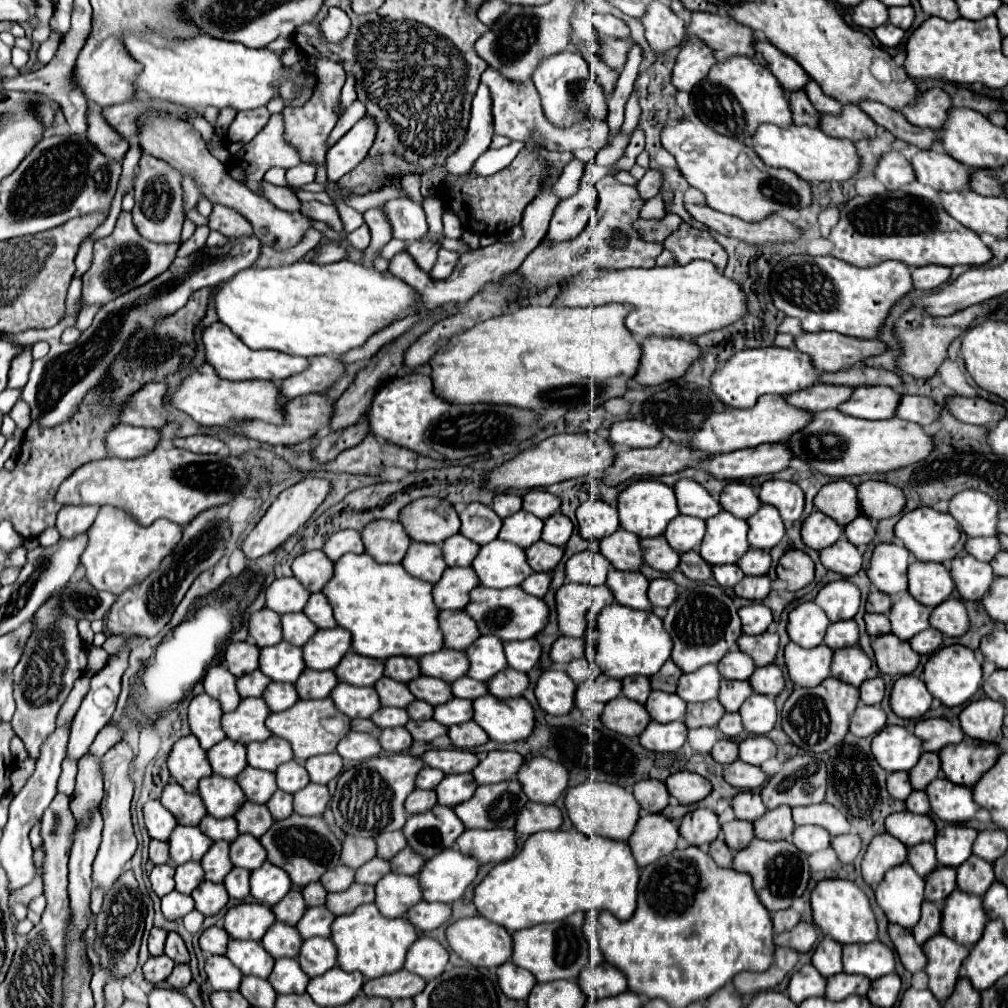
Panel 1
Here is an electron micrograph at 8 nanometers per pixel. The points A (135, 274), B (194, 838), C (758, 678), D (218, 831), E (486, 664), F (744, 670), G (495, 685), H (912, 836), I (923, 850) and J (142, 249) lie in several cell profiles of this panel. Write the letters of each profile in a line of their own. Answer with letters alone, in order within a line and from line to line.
A J
B
C
D
E
F
G
H
I

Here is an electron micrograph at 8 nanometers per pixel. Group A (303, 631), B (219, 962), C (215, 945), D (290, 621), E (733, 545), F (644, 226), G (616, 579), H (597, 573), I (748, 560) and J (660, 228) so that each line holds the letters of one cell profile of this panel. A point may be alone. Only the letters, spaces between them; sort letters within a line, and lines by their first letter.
A D
B
C
E
F J
G
H
I

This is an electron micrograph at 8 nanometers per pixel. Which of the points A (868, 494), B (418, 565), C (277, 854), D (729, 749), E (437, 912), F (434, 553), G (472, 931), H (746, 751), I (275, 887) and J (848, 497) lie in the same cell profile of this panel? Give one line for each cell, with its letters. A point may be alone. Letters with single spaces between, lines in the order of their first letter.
A
B F
C
D
E
G
H
I
J

